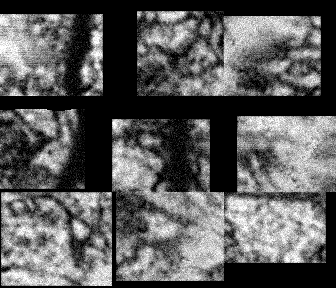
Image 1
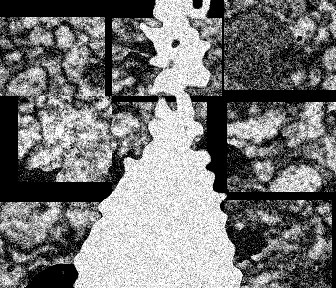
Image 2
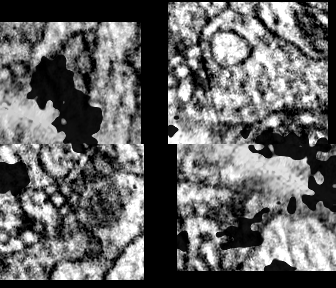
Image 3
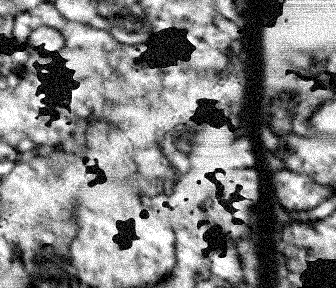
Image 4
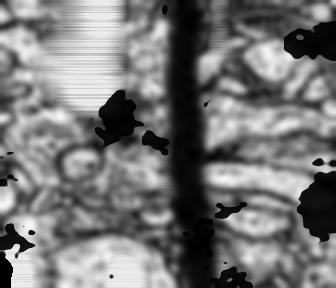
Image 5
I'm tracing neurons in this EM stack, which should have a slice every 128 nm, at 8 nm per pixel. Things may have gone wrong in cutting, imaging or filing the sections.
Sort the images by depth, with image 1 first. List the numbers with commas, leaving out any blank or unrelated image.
1, 2, 5, 4, 3

